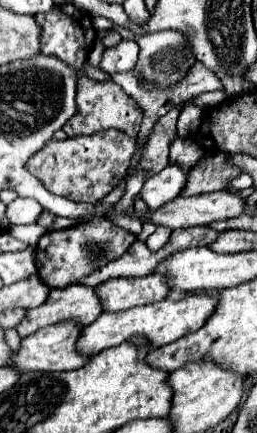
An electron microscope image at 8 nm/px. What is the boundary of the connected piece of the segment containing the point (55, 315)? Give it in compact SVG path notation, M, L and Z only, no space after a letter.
M71 285L63 289L53 289L47 301L35 309L27 309L23 321L17 325L19 337L27 337L47 325L57 325L63 321L75 321L87 327L101 315L99 301L91 287Z

